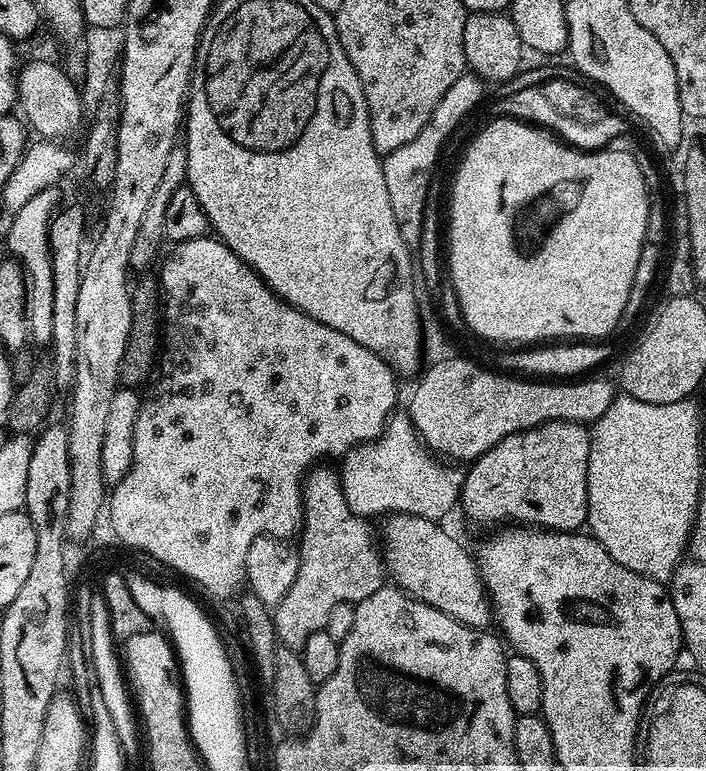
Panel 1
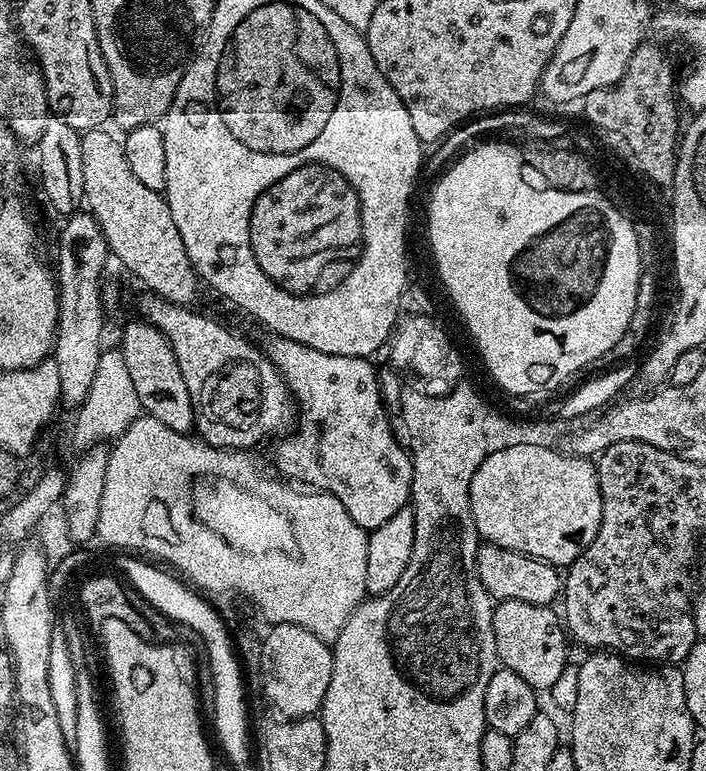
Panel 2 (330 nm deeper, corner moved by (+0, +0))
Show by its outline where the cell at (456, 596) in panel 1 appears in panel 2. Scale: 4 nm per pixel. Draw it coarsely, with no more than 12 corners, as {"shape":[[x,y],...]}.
{"shape":[[542,604],[492,609],[499,663],[537,690],[568,660],[561,617]]}

